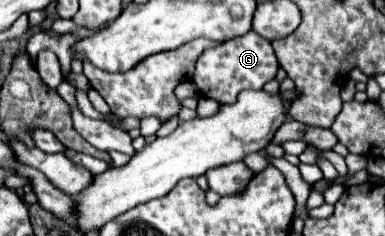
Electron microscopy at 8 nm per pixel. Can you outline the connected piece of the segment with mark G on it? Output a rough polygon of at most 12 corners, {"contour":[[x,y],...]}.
{"contour":[[248,32],[206,50],[202,94],[232,104],[278,72],[270,40]]}

